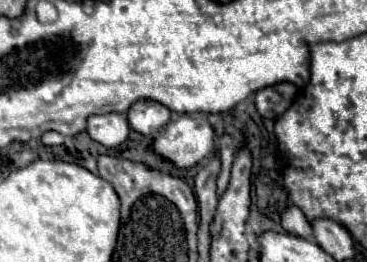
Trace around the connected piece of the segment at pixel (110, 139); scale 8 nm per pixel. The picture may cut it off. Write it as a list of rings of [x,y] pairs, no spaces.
[[[109,112],[87,120],[87,132],[93,140],[107,148],[117,148],[129,136],[129,122],[125,114]]]

